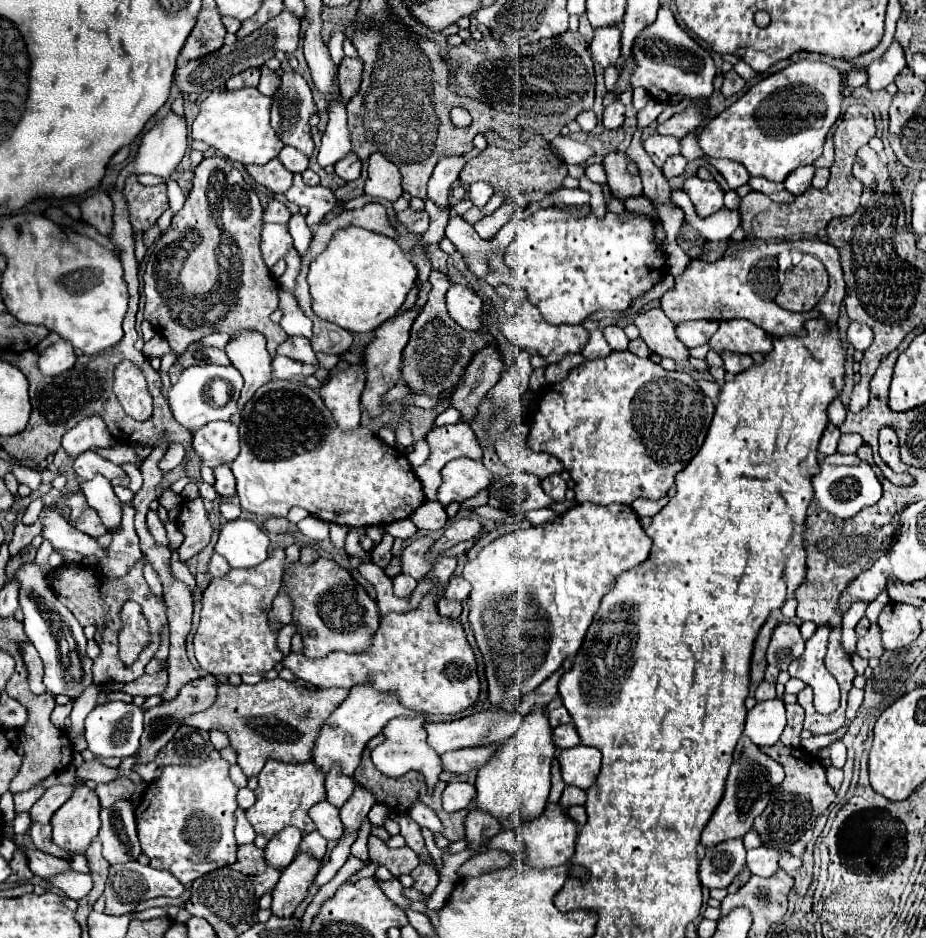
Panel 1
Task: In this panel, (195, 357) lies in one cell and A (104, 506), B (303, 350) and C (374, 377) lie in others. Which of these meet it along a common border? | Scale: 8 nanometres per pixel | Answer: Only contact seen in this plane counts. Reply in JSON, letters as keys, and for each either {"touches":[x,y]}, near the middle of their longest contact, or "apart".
{"A":"apart","B":"apart","C":"apart"}

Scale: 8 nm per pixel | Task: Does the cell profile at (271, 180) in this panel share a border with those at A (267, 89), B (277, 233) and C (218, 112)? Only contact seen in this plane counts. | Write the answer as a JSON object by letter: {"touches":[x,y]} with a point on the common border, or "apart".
{"A":"apart","B":"apart","C":{"touches":[259,164]}}

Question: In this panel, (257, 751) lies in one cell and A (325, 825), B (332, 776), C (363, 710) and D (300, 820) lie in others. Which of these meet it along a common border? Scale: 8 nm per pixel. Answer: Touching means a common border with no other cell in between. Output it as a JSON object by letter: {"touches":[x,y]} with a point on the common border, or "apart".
{"A":"apart","B":"apart","C":{"touches":[324,722]},"D":{"touches":[282,761]}}

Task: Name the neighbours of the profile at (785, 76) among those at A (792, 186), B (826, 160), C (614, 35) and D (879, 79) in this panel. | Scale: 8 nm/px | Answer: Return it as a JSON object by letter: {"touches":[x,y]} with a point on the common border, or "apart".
{"A":{"touches":[795,169]},"B":{"touches":[821,153]},"C":"apart","D":"apart"}

